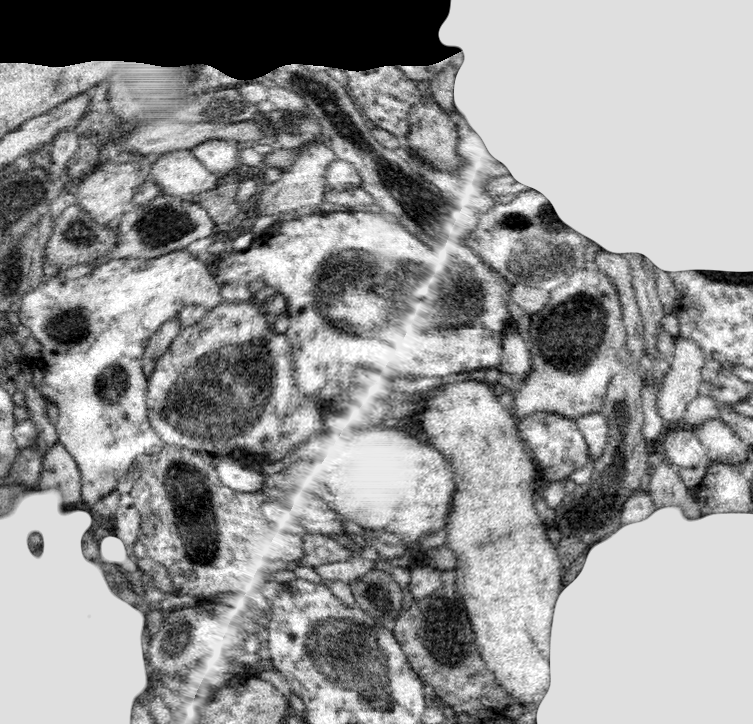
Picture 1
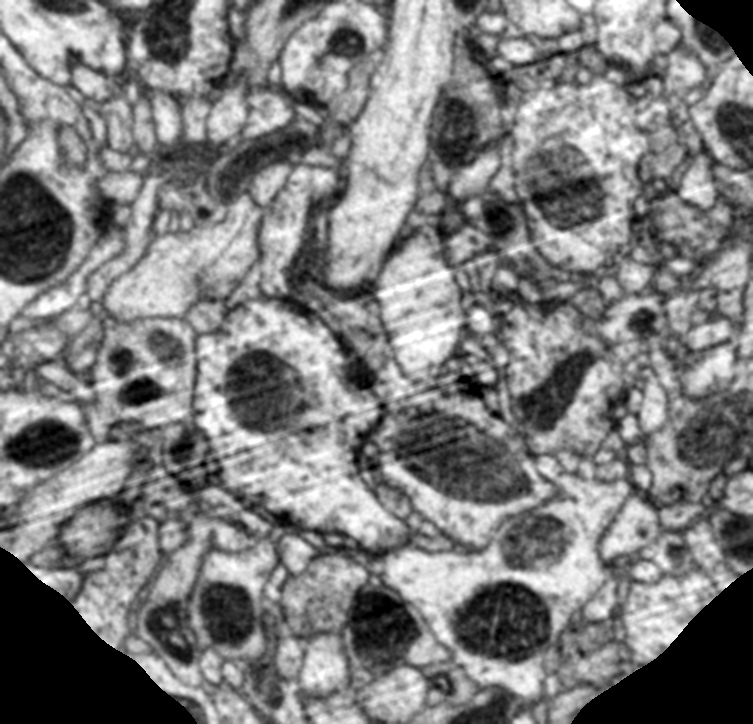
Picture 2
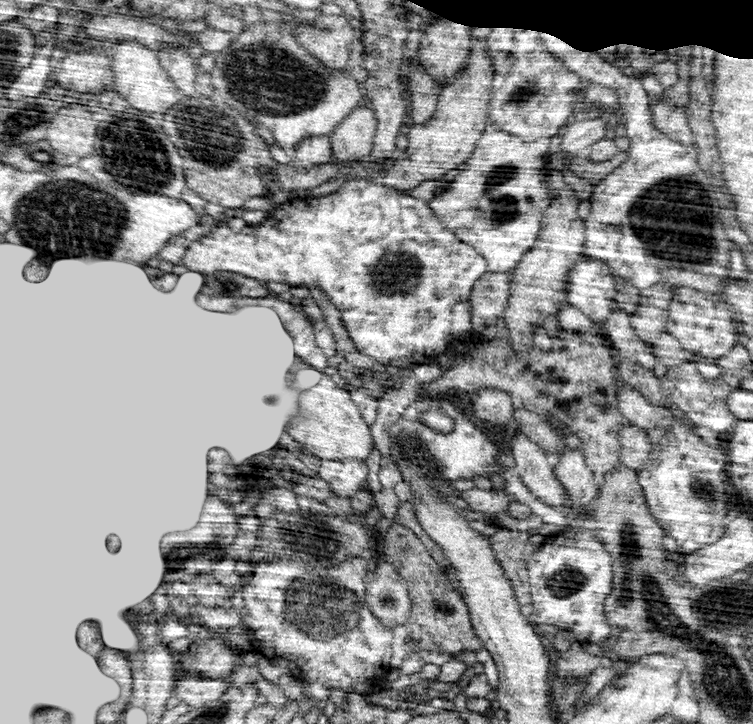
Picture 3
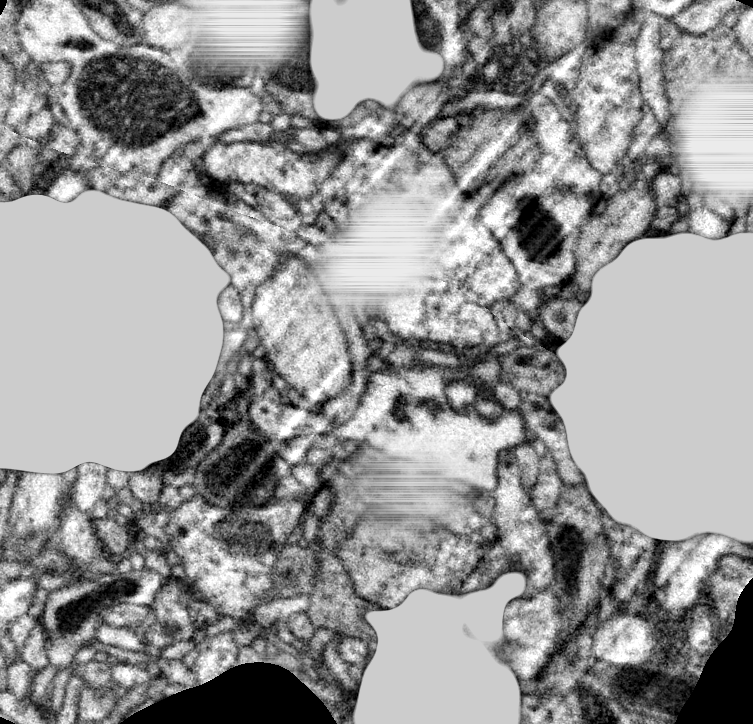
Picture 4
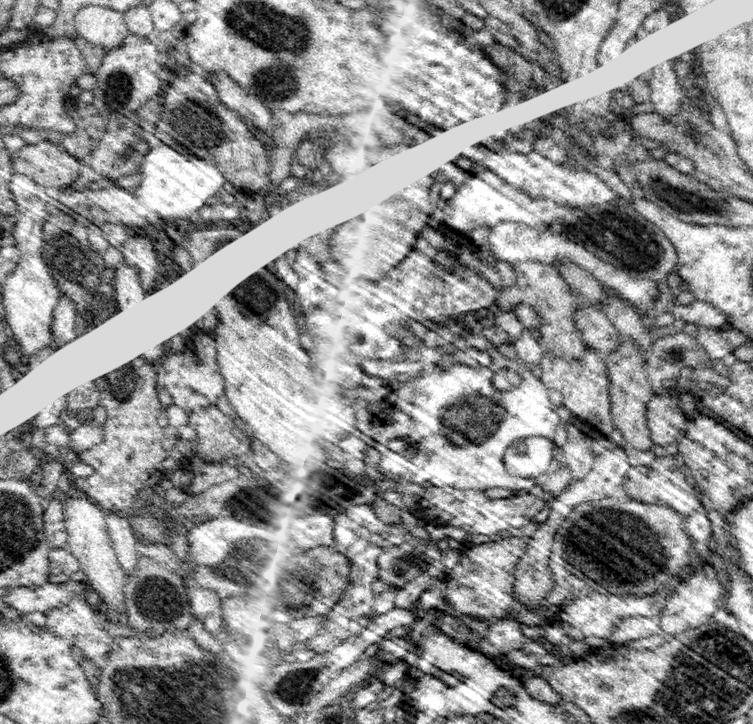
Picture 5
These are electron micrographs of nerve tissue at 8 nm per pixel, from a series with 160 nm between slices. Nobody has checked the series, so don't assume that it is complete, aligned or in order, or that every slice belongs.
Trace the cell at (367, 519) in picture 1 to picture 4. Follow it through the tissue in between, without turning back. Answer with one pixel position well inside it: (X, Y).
(304, 343)

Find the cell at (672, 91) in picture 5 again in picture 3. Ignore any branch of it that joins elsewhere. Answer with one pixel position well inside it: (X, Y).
(655, 215)

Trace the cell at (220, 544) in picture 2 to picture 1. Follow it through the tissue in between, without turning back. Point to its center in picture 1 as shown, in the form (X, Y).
(343, 177)

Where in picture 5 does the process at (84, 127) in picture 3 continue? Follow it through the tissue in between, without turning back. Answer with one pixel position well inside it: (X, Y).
(50, 165)

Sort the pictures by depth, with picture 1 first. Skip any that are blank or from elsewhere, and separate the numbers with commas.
1, 2, 3, 4, 5

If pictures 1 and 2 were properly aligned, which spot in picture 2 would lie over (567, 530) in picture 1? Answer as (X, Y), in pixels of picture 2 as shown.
(334, 134)

